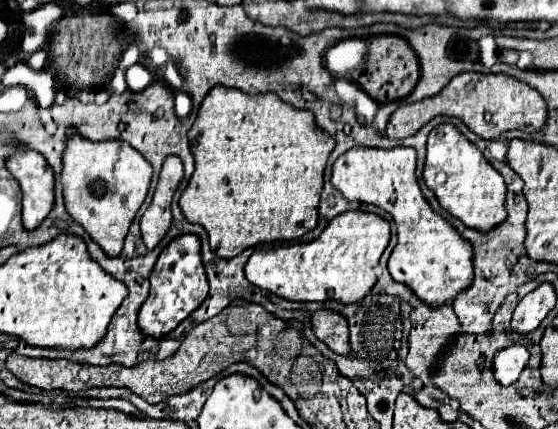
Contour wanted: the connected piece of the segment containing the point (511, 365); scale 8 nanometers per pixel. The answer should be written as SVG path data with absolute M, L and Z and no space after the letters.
M510 345L506 349L500 349L492 359L494 379L504 387L512 385L520 377L524 365L528 363L528 357L530 353L524 345Z

